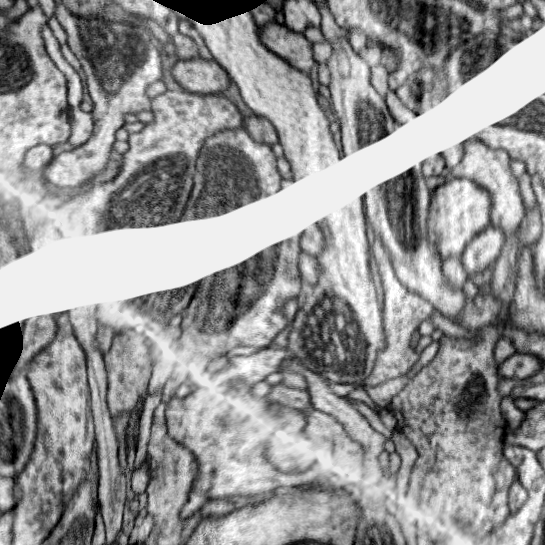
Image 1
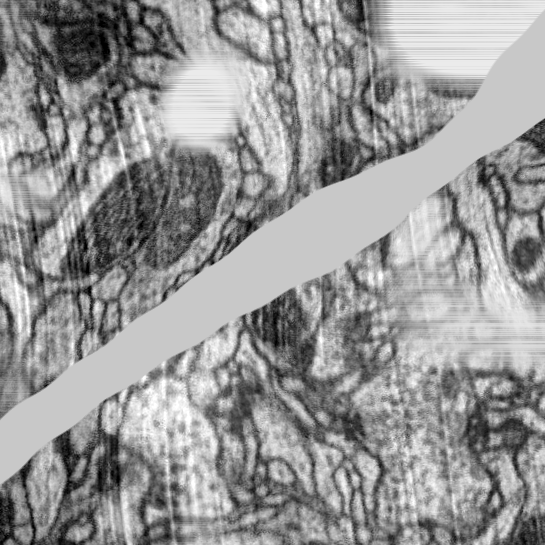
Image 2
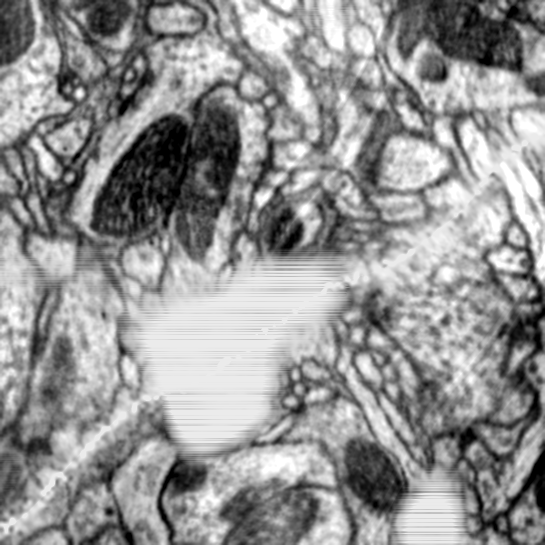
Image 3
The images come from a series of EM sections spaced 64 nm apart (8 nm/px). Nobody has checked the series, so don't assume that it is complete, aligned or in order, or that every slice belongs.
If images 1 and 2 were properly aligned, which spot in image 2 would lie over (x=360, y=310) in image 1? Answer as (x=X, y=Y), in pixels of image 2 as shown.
(x=306, y=299)

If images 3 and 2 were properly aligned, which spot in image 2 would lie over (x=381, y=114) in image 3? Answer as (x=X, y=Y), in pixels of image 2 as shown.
(x=348, y=145)

